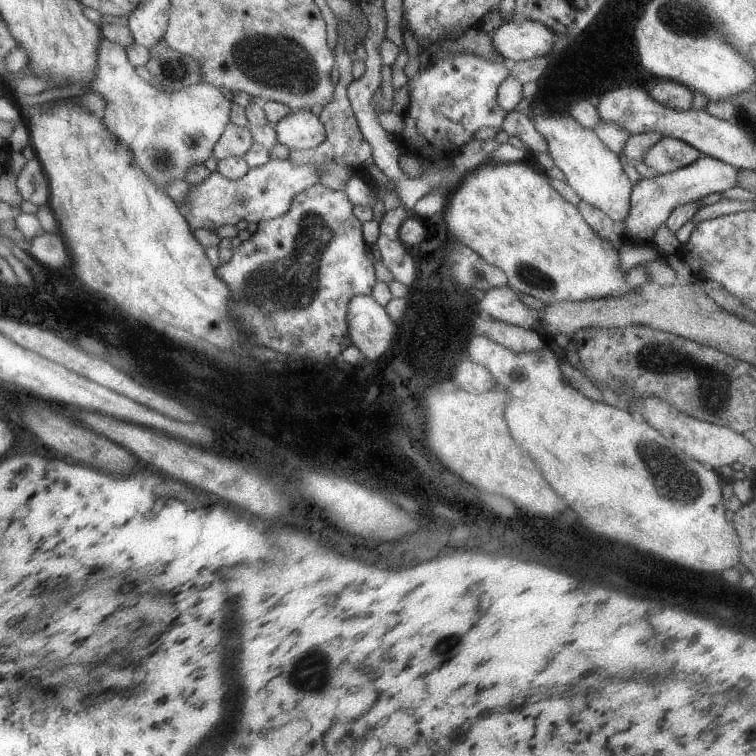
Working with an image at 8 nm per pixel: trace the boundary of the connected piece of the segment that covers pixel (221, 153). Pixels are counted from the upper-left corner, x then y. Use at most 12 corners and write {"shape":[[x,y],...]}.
{"shape":[[231,123],[218,142],[219,161],[246,157],[257,142],[250,128]]}

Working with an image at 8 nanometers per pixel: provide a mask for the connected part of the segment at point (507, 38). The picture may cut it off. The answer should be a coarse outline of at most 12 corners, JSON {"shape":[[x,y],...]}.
{"shape":[[510,21],[494,31],[497,54],[516,63],[550,53],[542,22]]}

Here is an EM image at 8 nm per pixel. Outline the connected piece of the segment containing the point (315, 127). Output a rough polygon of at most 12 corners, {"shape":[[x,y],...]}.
{"shape":[[310,109],[286,116],[276,126],[290,150],[309,151],[327,140],[321,116]]}

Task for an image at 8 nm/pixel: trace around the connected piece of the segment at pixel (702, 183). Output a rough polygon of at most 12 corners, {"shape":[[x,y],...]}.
{"shape":[[703,155],[633,185],[625,240],[651,241],[674,208],[738,186]]}

